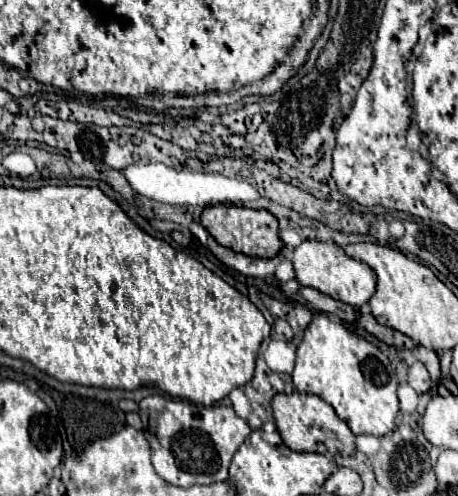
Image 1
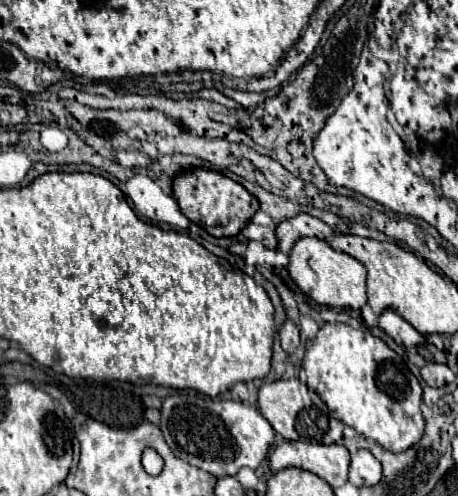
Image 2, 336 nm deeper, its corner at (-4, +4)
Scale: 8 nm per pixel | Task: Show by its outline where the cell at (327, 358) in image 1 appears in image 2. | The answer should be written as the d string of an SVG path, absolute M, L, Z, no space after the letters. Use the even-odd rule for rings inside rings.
M323 323L309 351L305 351L303 369L309 389L317 389L319 381L325 383L321 399L329 415L353 427L365 439L379 443L387 451L401 453L423 437L423 389L407 369L403 357L369 329L355 329L345 323Z

